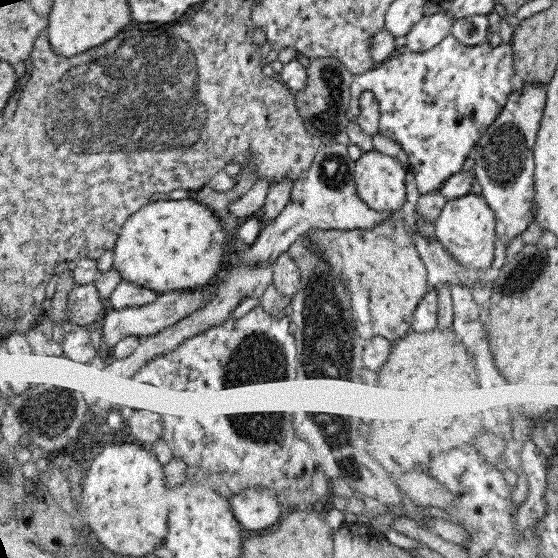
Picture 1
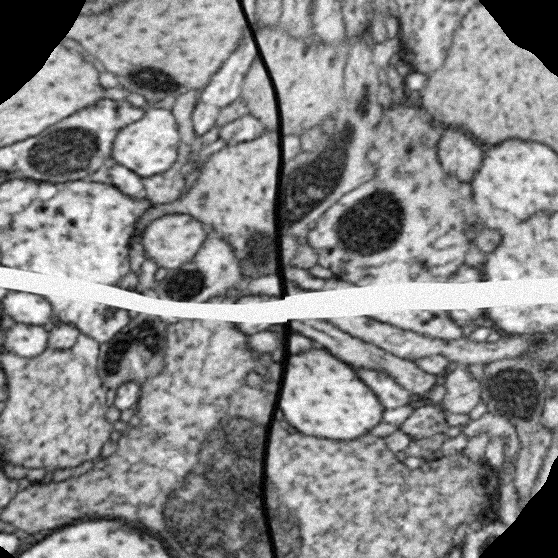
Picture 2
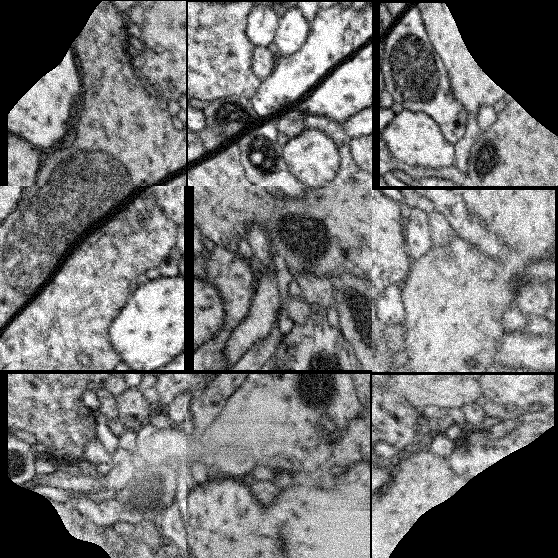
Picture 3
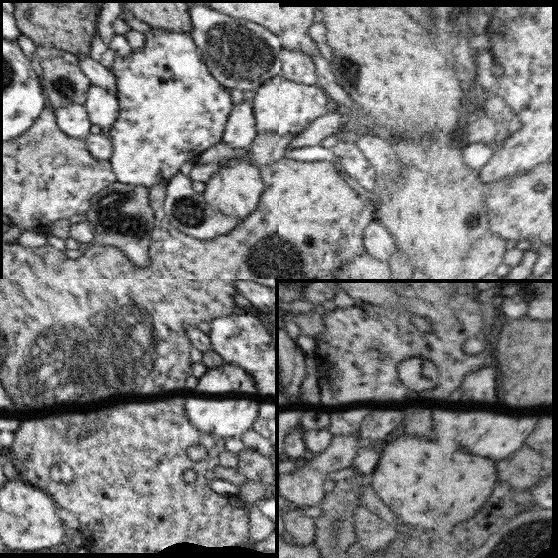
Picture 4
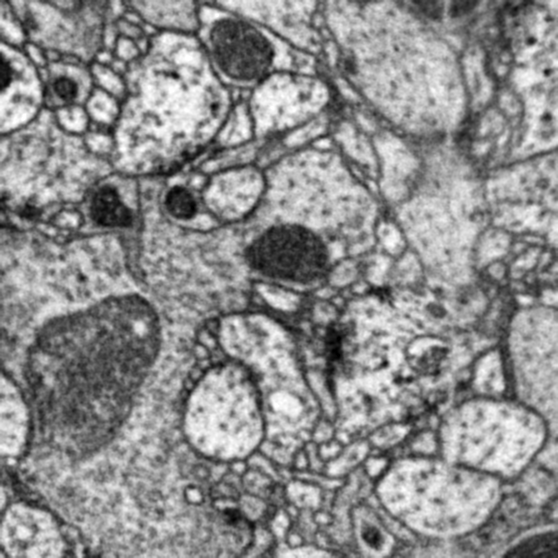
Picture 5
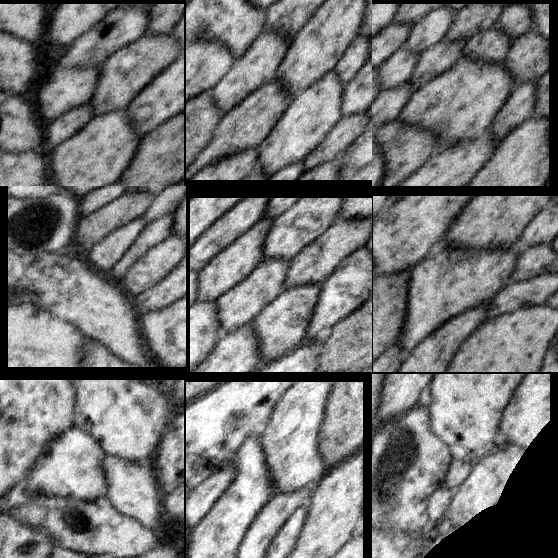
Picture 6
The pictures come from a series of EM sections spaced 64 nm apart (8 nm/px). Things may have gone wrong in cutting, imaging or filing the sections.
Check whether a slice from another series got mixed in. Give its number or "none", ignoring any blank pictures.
6

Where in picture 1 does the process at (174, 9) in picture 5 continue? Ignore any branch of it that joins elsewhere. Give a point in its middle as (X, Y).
(539, 40)

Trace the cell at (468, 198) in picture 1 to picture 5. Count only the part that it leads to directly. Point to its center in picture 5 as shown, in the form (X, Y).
(283, 101)

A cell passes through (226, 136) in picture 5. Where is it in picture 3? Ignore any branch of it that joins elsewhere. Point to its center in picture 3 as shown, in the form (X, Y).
(365, 123)

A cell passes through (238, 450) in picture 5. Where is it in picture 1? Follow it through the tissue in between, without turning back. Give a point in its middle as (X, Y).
(166, 244)

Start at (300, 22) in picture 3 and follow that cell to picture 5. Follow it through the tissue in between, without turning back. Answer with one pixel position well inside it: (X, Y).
(102, 107)

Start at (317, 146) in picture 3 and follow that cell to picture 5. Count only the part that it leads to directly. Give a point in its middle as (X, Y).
(231, 195)

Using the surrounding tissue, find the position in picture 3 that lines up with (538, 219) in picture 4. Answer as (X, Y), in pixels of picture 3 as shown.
(517, 405)

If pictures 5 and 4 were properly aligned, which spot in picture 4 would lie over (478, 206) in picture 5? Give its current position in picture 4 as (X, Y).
(473, 212)

